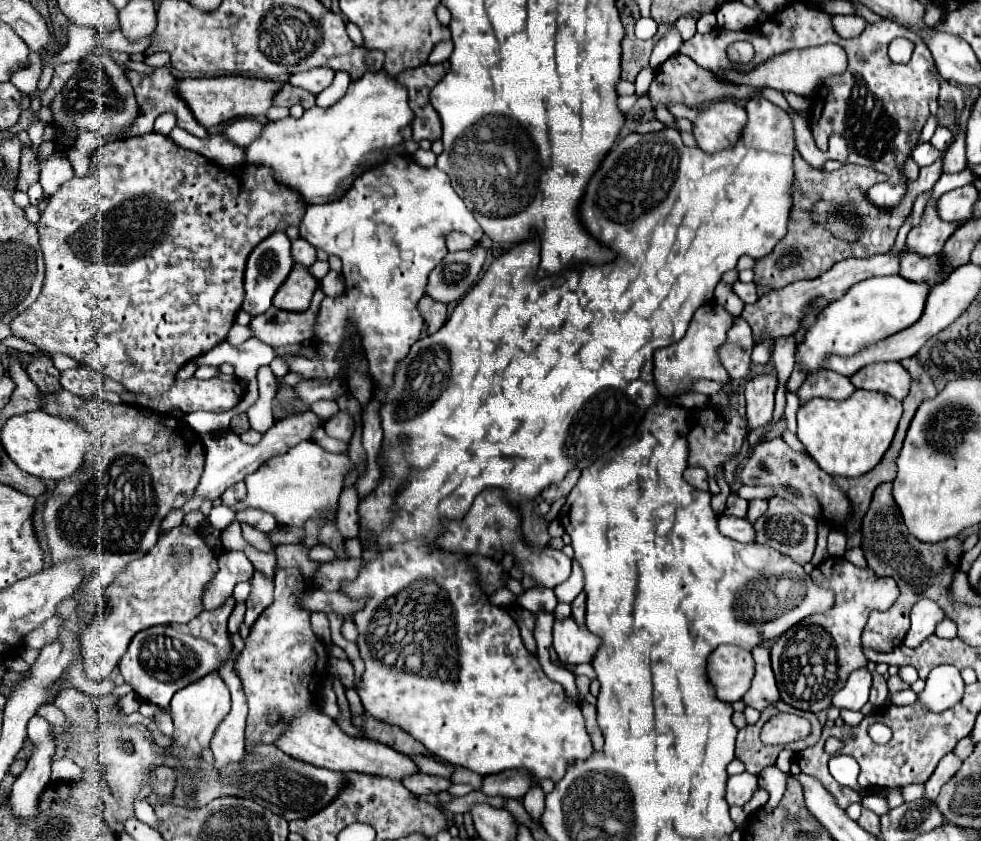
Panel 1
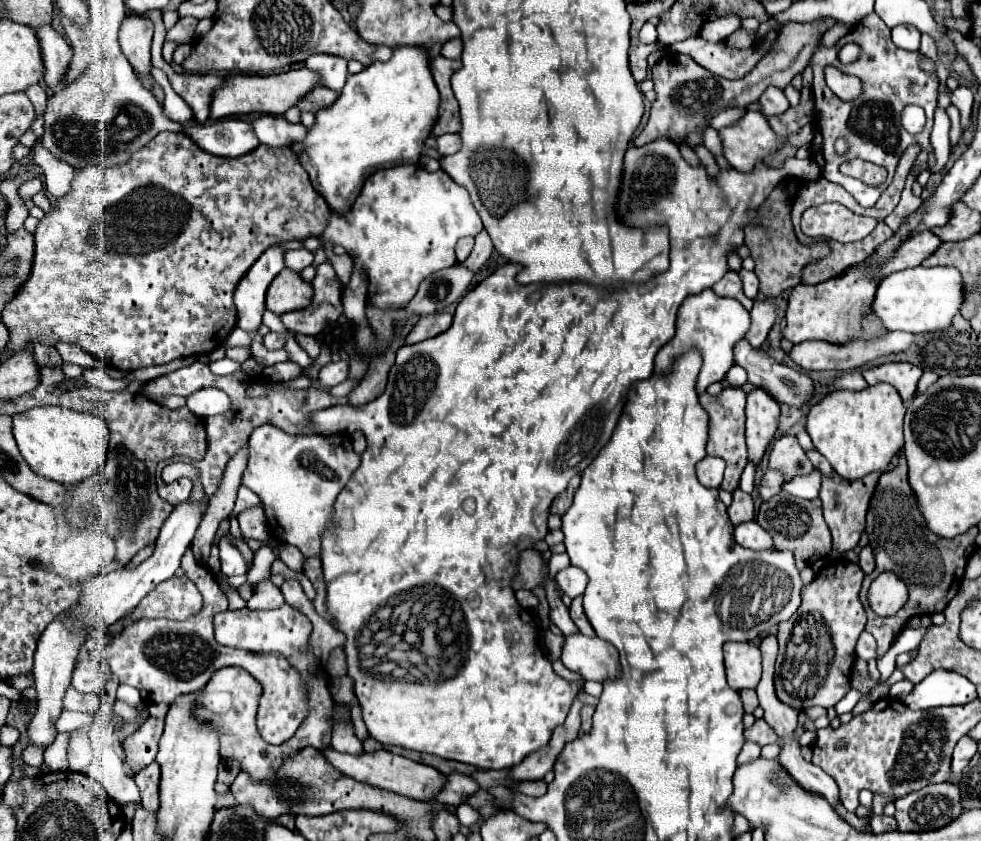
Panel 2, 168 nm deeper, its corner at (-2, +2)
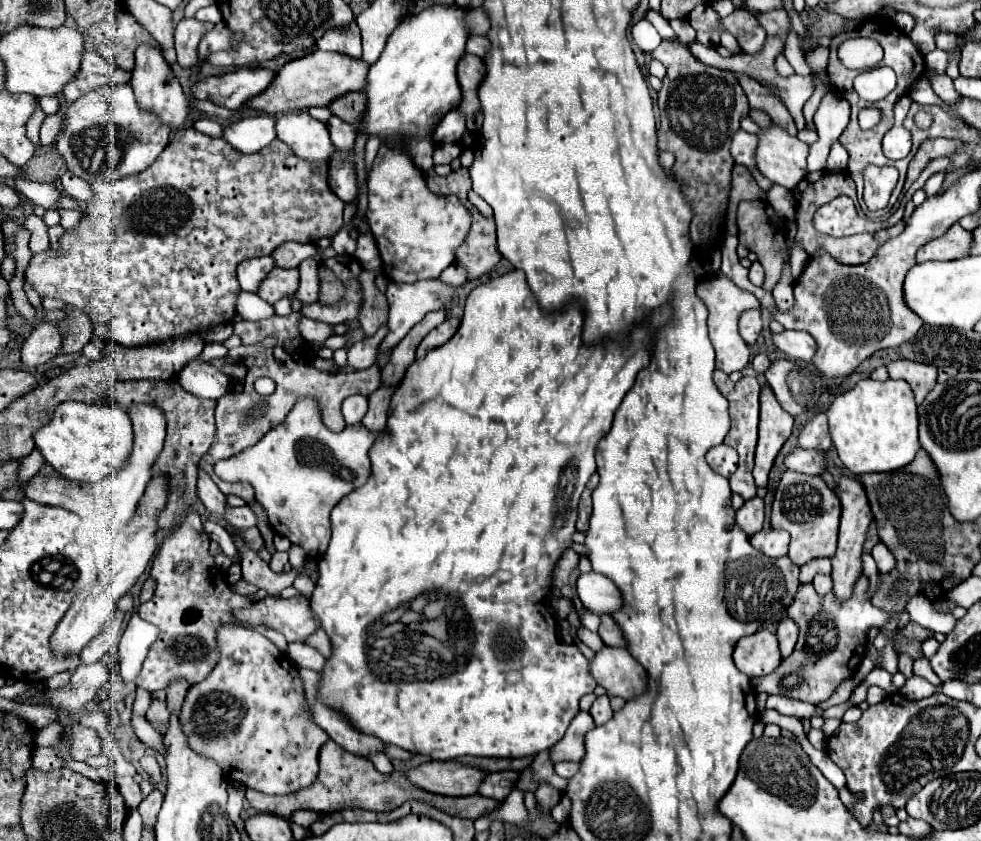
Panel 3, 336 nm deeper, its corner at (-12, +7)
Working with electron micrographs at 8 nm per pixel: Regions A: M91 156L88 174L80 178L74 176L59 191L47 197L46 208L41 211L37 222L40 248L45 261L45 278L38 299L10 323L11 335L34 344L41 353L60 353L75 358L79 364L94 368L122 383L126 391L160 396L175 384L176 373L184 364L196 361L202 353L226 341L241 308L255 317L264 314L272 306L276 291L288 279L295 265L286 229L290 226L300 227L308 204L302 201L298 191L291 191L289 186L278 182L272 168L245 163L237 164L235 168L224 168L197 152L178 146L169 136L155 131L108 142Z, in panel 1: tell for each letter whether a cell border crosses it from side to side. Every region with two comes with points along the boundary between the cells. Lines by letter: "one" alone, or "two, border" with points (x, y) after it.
A: two, border (284, 233), (282, 231), (273, 231), (249, 253), (244, 264), (243, 300), (241, 307)

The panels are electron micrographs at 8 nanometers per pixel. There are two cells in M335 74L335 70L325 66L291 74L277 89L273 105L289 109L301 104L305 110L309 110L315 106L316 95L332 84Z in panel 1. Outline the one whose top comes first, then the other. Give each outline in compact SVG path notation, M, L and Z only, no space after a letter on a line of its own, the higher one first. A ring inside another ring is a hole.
M320 66L318 68L311 68L308 71L291 74L286 82L292 84L292 86L307 90L307 92L311 92L311 94L318 95L322 90L332 84L335 74L335 70Z
M282 82L282 85L277 89L276 96L273 97L273 105L278 107L286 107L289 109L292 106L301 104L305 110L309 110L315 106L316 95L303 90L302 88L292 86L287 82Z

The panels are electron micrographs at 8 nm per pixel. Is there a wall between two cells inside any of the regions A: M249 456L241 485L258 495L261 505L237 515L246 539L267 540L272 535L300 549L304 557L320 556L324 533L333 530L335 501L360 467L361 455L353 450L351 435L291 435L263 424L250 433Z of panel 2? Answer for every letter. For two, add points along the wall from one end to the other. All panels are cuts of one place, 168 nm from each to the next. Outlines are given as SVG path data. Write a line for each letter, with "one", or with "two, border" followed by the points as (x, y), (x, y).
A: two, border (261, 505), (266, 520), (269, 534)

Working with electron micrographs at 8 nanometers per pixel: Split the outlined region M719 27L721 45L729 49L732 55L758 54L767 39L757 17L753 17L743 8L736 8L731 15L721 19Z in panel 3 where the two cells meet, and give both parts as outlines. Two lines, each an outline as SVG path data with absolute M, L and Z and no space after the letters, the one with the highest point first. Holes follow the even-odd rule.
M736 8L731 15L721 19L719 27L736 38L743 53L758 54L767 39L757 17L753 17L743 8Z
M720 28L721 33L721 45L723 45L726 49L732 52L732 55L742 54L740 44L736 40L732 34L728 31L724 30L724 28Z

